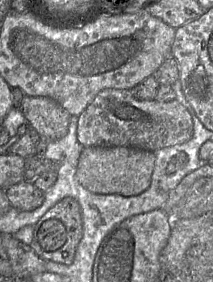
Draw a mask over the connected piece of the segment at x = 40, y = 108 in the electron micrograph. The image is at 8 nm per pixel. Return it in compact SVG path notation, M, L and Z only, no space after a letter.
M24 95L20 109L42 139L55 141L67 134L71 115L55 100L44 96Z

